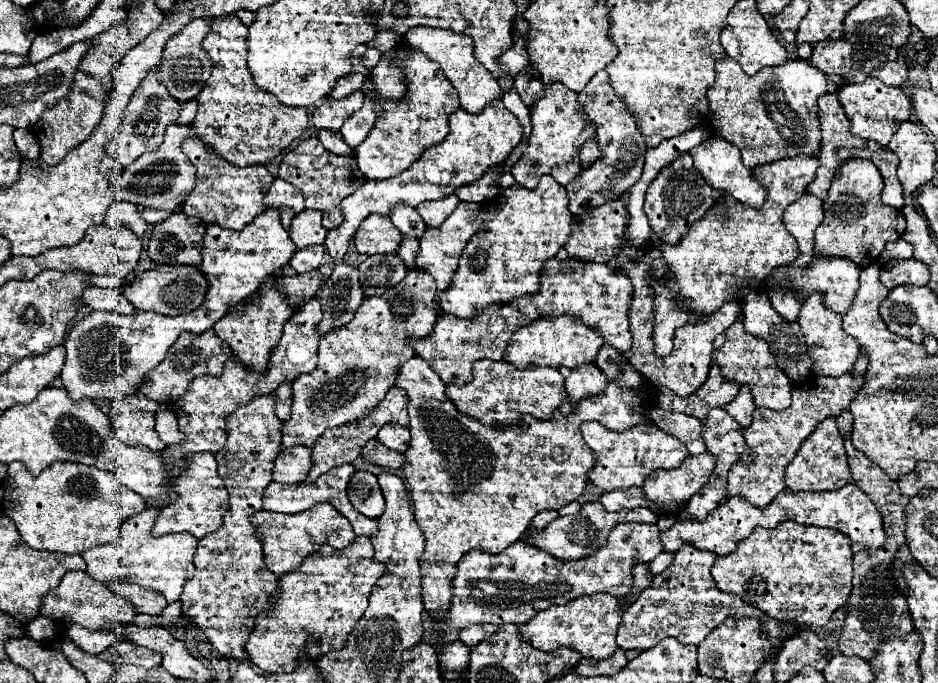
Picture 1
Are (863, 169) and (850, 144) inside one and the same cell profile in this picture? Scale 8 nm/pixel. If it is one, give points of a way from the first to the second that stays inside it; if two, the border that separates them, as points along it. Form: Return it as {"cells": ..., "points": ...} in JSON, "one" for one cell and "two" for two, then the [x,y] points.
{"cells":"two","points":[[830,190],[832,181],[836,179],[840,167],[847,160],[869,159],[883,177],[884,189],[881,200],[884,203]]}

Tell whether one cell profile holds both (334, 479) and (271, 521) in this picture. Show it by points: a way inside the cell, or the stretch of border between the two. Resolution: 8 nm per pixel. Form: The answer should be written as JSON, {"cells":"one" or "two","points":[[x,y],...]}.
{"cells":"two","points":[[263,509],[271,512],[296,514],[309,510],[309,508],[314,508],[320,503],[331,504],[333,508],[336,508],[349,520],[356,536]]}

